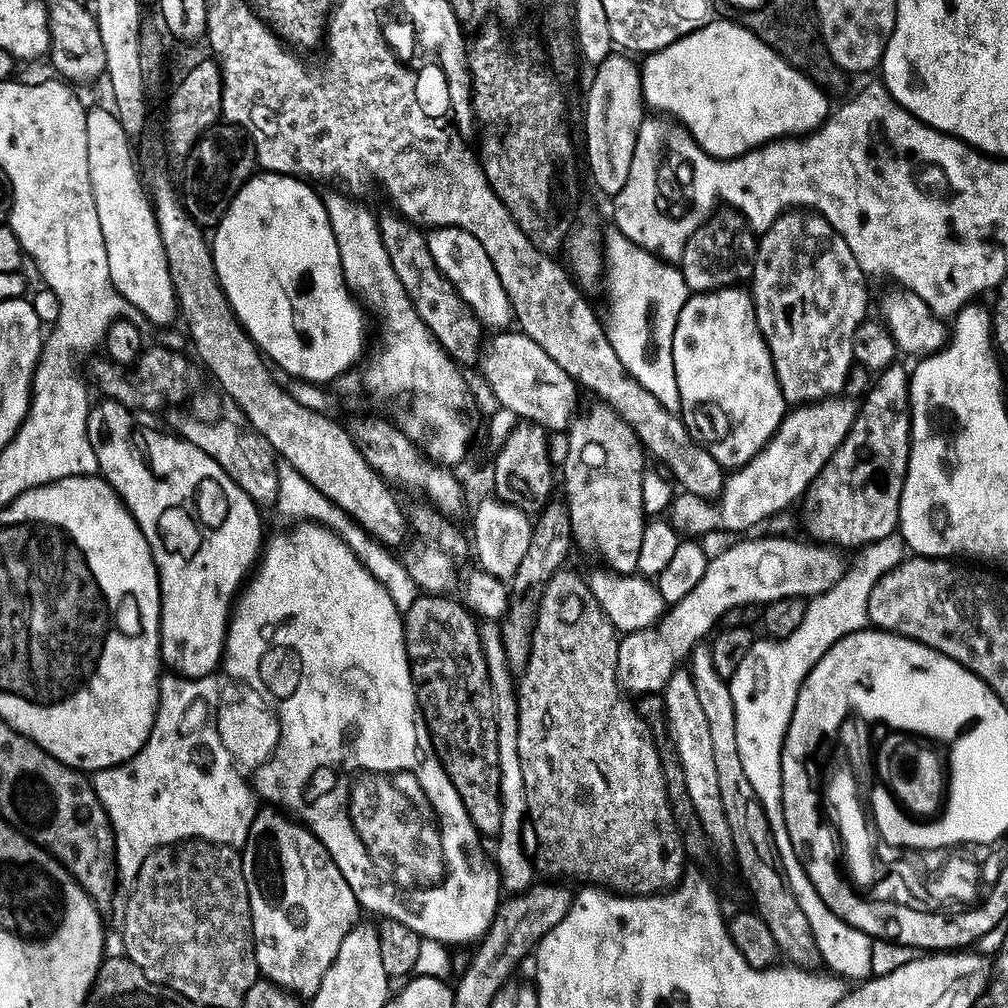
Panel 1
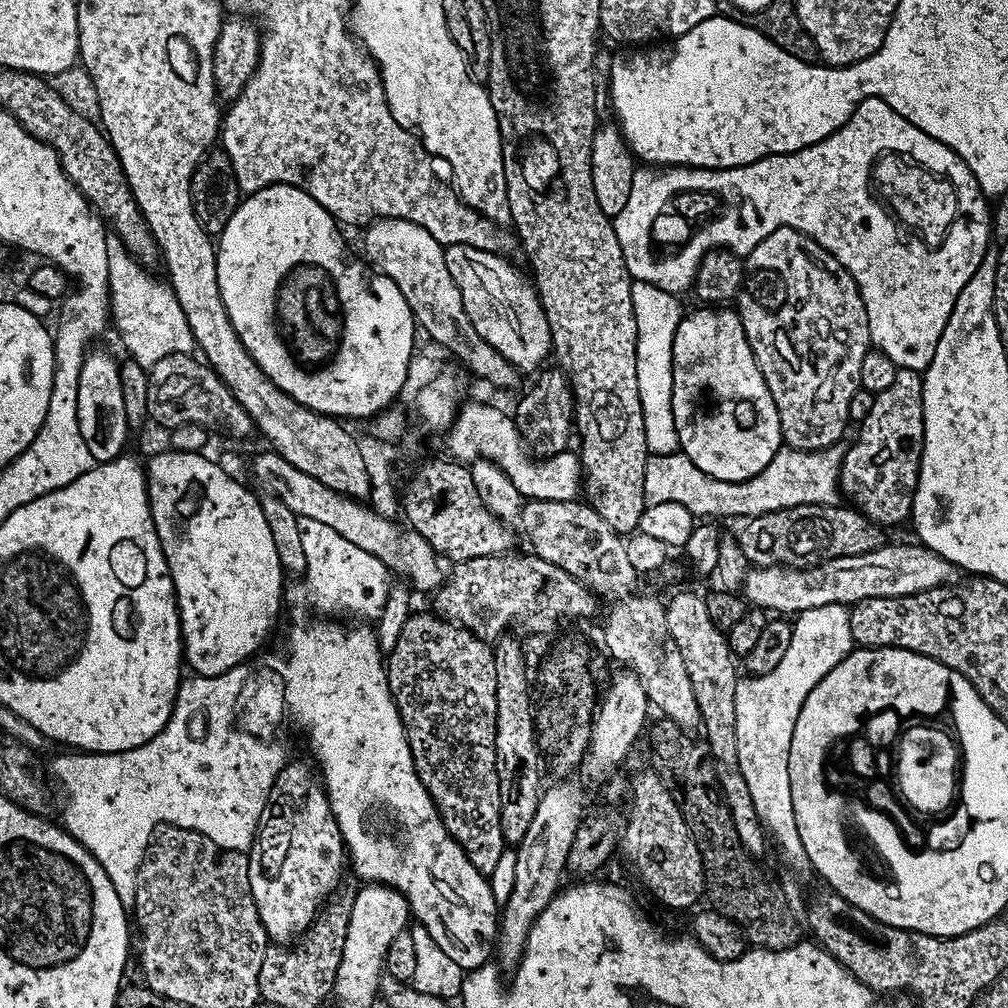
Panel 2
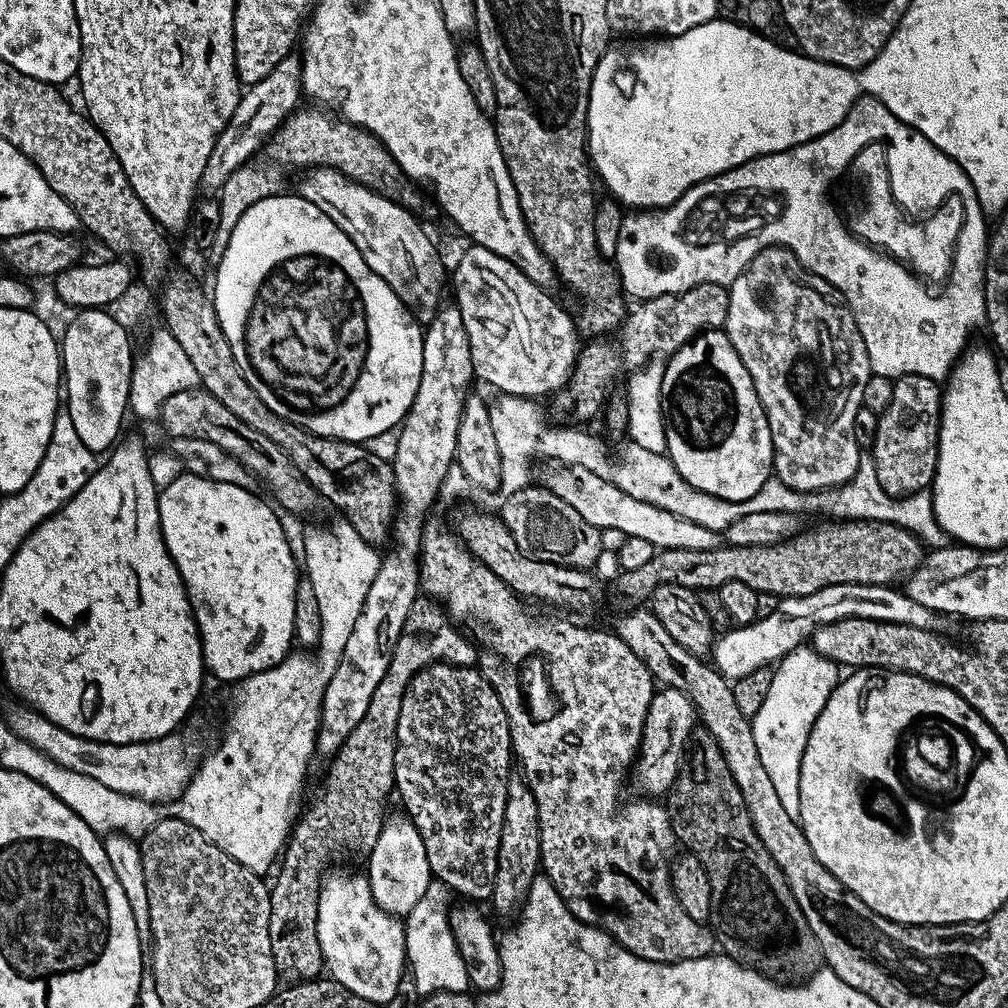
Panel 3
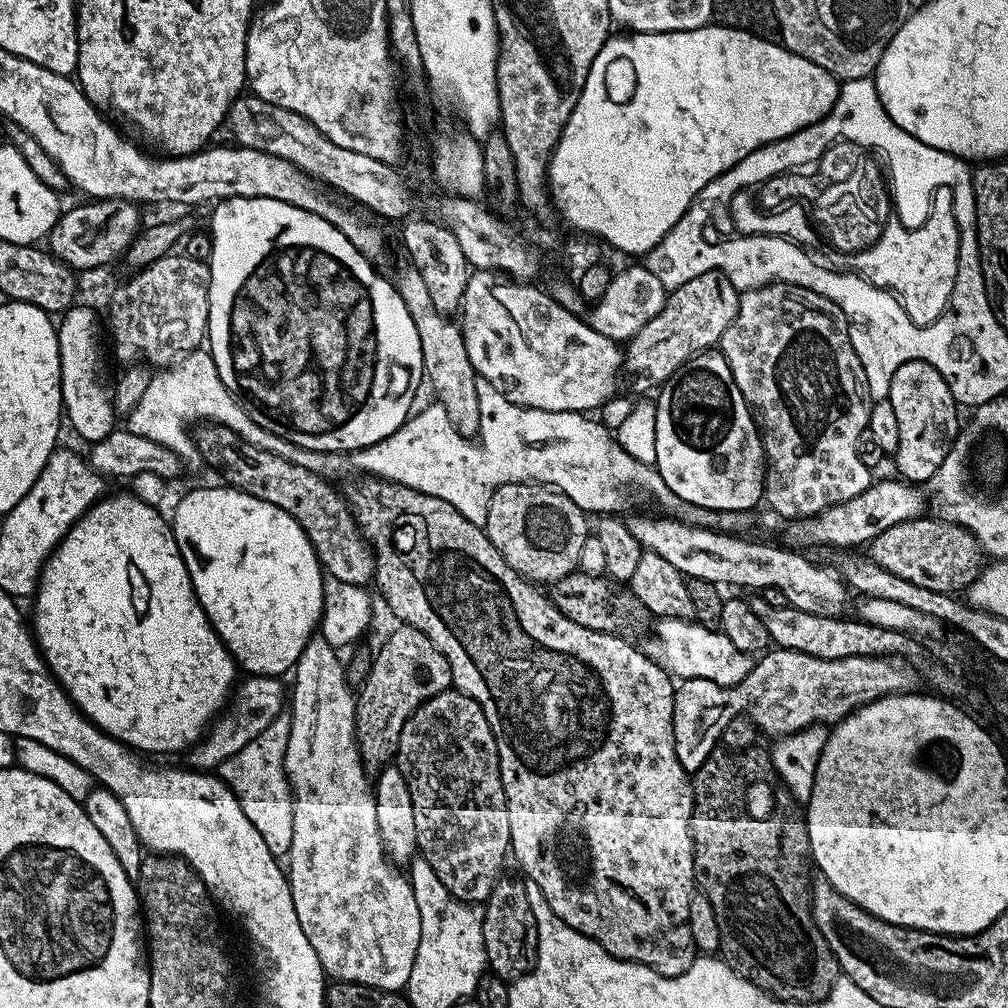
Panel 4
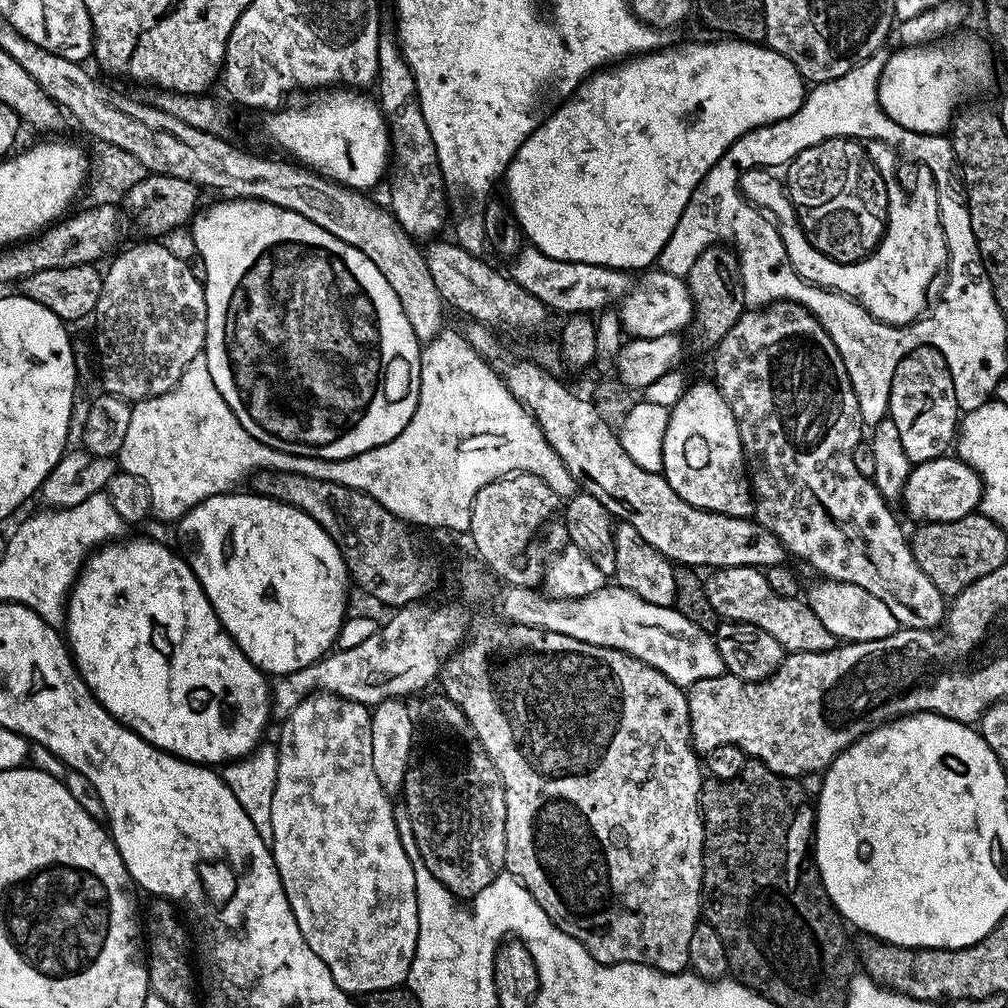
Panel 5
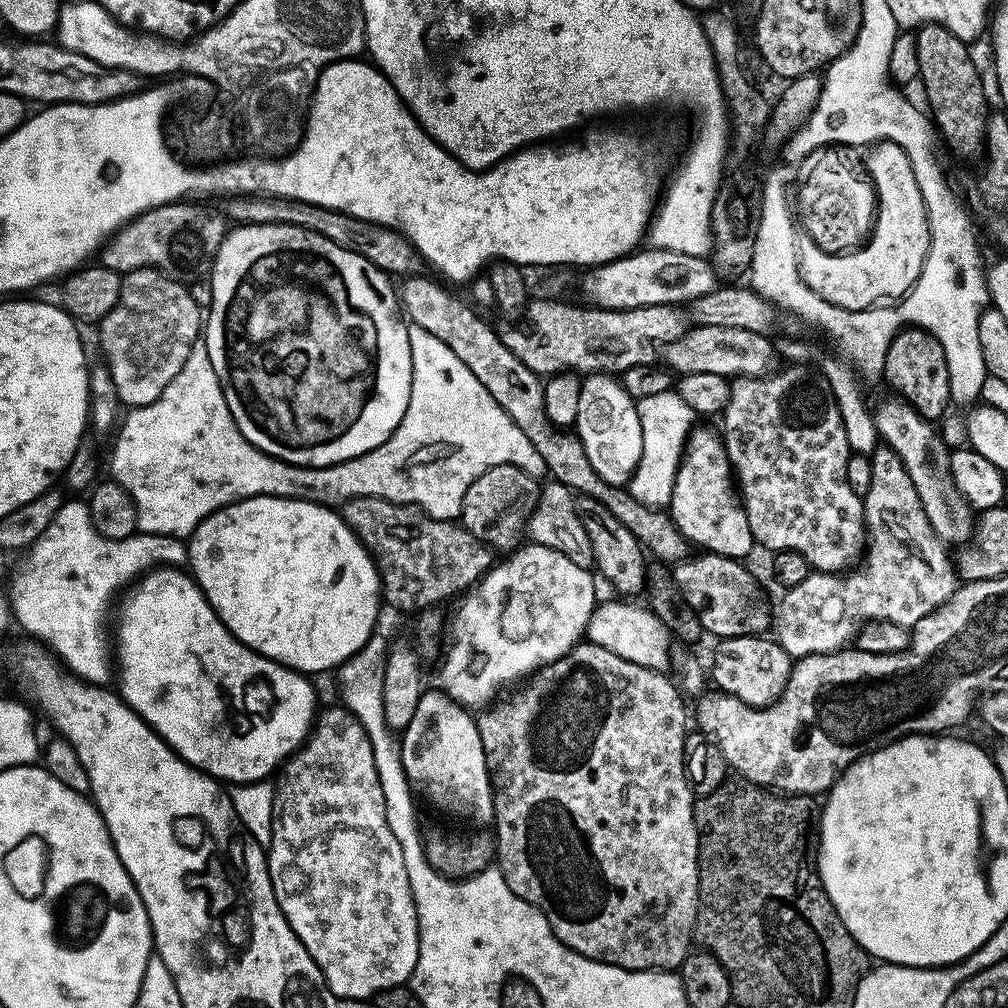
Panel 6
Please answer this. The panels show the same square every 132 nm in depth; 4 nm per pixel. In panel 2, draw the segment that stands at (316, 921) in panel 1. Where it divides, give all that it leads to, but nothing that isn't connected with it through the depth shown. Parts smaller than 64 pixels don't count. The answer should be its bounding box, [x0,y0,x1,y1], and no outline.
[248,763,346,946]

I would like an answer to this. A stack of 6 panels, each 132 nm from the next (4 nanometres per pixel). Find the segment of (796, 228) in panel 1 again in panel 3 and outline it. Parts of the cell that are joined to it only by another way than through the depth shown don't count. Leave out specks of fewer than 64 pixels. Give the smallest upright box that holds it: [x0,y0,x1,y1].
[723,246,874,492]

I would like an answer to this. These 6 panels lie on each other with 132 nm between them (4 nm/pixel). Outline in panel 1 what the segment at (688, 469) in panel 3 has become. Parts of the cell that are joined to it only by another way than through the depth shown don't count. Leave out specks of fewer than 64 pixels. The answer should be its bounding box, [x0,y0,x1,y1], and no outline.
[674,286,786,470]

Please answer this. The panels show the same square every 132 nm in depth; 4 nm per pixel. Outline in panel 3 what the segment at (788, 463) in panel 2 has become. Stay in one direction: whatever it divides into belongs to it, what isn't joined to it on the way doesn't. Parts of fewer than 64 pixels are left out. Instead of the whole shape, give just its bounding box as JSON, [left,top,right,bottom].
[490,395,950,549]

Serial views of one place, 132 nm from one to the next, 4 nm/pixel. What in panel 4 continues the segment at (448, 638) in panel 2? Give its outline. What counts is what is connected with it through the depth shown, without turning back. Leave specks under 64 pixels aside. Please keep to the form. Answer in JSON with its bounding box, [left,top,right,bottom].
[394,690,512,902]

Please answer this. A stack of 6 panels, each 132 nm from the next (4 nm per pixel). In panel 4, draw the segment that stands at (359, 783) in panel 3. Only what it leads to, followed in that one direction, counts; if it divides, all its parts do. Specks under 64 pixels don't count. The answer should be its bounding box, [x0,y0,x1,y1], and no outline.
[356,626,453,773]

